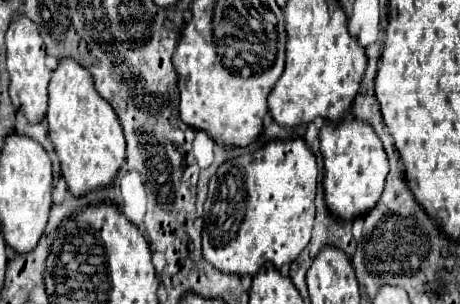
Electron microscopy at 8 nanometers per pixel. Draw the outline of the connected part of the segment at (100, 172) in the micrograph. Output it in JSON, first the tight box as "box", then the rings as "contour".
{"box":[48,58,126,196],"contour":[[[62,58],[52,72],[48,86],[48,134],[62,164],[62,176],[74,196],[82,196],[92,188],[112,184],[122,160],[126,158],[126,142],[122,126],[112,106],[96,92],[90,72],[72,58]]]}

